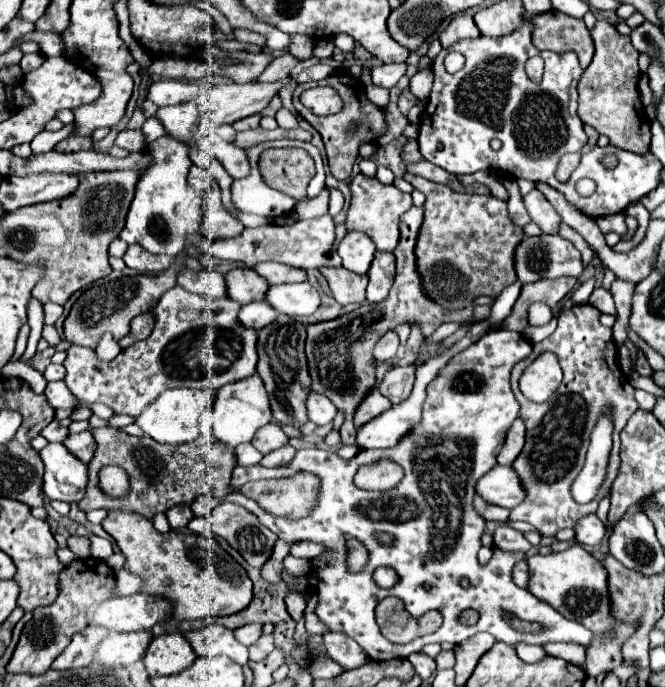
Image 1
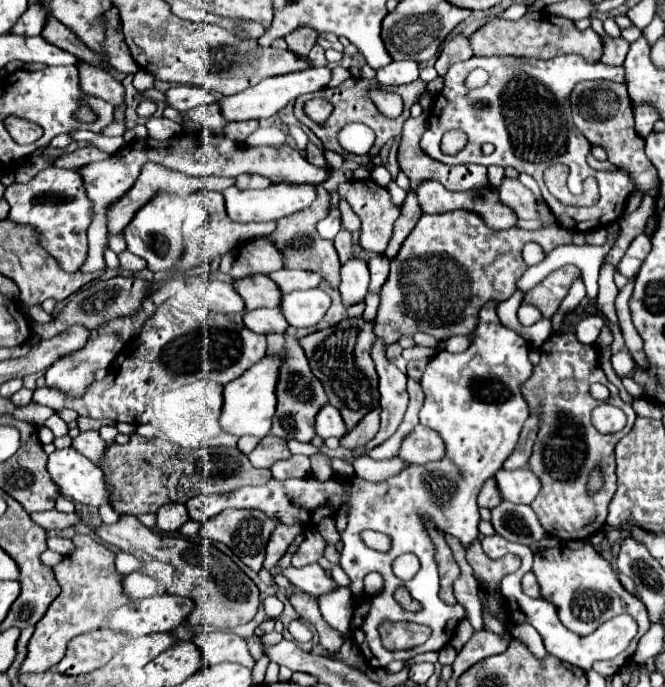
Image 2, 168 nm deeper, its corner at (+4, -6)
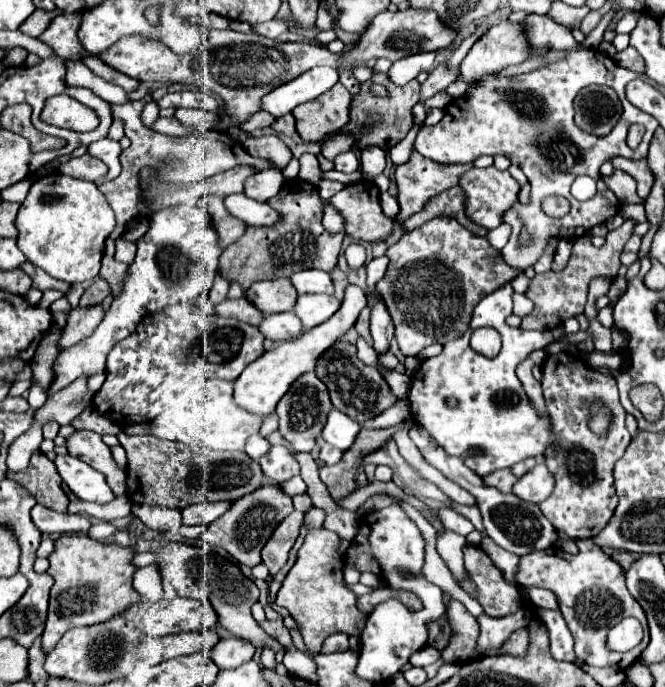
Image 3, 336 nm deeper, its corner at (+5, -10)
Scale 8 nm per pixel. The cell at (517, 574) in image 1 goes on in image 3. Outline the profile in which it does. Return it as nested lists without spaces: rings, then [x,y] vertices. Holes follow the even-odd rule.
[[[531,587],[529,589],[529,599],[533,605],[537,607],[547,607],[547,609],[555,609],[557,607],[557,599],[551,591],[547,589],[539,589],[539,587]]]

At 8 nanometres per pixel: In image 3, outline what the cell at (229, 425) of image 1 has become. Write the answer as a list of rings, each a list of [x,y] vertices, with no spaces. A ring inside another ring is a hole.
[[[349,285],[345,289],[345,297],[343,303],[339,307],[339,311],[329,317],[325,323],[321,323],[319,327],[313,327],[311,331],[305,331],[301,337],[291,339],[291,341],[283,341],[277,347],[273,347],[271,351],[265,351],[261,357],[257,357],[251,365],[245,367],[245,371],[235,379],[233,387],[233,397],[235,403],[245,409],[251,415],[271,415],[275,413],[275,407],[279,403],[279,399],[287,393],[291,381],[295,381],[299,375],[303,375],[305,371],[313,371],[315,369],[315,359],[327,349],[331,347],[331,343],[335,343],[349,327],[353,327],[357,315],[361,313],[361,309],[367,305],[365,301],[365,291],[357,285]]]

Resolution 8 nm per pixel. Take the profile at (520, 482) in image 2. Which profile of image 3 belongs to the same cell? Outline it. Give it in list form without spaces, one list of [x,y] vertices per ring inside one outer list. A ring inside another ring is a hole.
[[[537,463],[535,469],[531,469],[521,479],[517,479],[517,483],[513,485],[513,493],[519,499],[531,501],[531,503],[541,503],[551,495],[553,485],[555,485],[555,479],[547,471],[545,463]]]

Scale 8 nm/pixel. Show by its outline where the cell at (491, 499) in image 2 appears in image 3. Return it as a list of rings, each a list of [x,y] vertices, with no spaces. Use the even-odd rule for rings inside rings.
[[[501,469],[501,471],[495,471],[495,473],[487,475],[487,477],[483,477],[483,481],[489,487],[499,489],[501,493],[511,493],[511,487],[517,481],[517,477],[511,473],[511,469]]]

